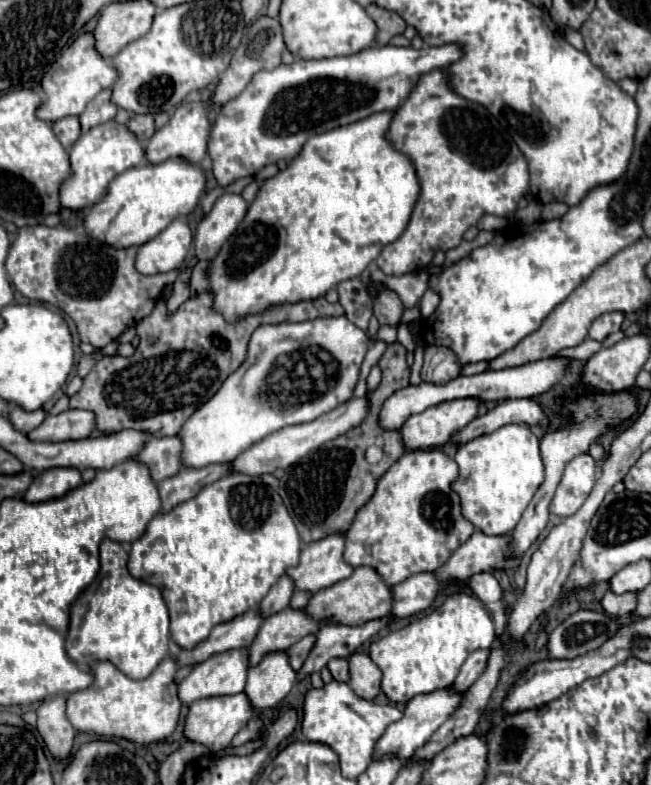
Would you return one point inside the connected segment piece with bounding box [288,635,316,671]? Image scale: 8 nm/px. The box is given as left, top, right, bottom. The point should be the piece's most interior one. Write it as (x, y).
(298, 653)

